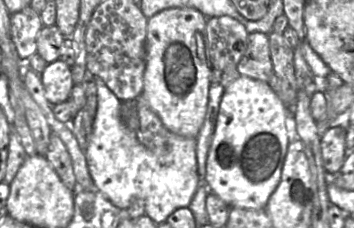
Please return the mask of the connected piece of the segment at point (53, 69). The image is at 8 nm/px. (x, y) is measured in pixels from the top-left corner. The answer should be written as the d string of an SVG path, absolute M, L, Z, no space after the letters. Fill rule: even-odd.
M59 59L48 63L40 77L45 98L51 105L68 101L74 86L72 67Z

